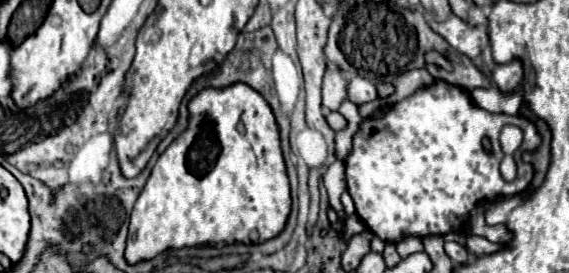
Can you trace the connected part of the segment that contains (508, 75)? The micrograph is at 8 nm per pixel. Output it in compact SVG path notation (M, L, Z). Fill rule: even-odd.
M513 59L511 63L495 65L491 73L493 73L491 77L493 77L493 81L497 83L497 87L499 87L501 91L509 93L509 91L513 91L513 89L519 85L519 81L523 79L523 65L521 65L521 61Z

